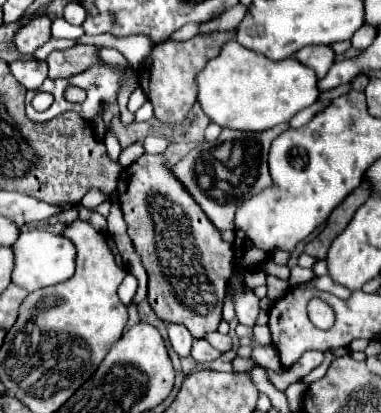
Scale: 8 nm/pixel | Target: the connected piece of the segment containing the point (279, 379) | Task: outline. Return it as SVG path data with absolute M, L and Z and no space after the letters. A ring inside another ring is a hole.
M307 351L301 356L299 362L295 363L291 368L284 370L282 374L277 374L268 369L269 379L273 385L283 392L289 385L300 381L308 375L313 369L318 367L324 360L324 353L320 351Z

